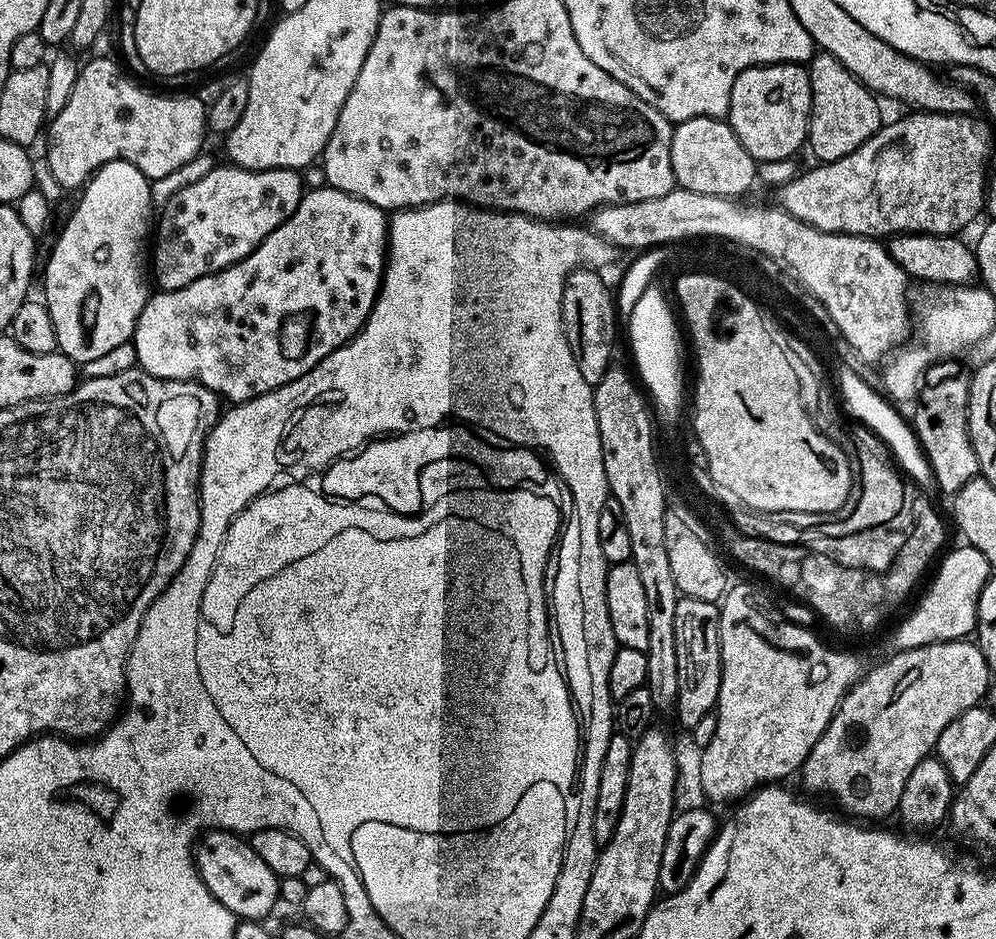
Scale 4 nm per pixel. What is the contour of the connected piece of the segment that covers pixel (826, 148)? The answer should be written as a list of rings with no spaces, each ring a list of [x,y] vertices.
[[[829,52],[813,55],[806,67],[812,91],[807,147],[812,148],[815,159],[820,162],[846,158],[846,154],[858,150],[858,146],[865,144],[882,127],[881,101]]]

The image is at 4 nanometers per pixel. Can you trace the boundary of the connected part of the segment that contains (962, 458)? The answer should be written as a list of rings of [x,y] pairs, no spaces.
[[[967,375],[948,376],[937,384],[926,384],[918,392],[919,408],[914,417],[916,437],[932,467],[935,487],[949,494],[955,494],[975,476],[980,475],[978,454],[974,454],[974,446],[970,442],[968,433],[970,380]]]

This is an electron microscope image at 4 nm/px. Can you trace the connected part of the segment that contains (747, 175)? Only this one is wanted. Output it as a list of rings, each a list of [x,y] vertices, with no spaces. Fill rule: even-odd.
[[[703,116],[679,121],[672,130],[670,166],[674,170],[677,185],[686,190],[694,190],[698,194],[740,198],[743,197],[743,192],[750,191],[752,183],[755,185],[758,180],[758,161],[750,155],[746,146],[742,146],[742,142],[738,142],[734,130],[724,118],[715,120],[709,116]]]

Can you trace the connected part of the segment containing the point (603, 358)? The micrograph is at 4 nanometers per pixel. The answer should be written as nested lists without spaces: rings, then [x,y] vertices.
[[[581,266],[569,274],[564,283],[562,298],[564,333],[578,362],[578,370],[582,370],[582,378],[586,378],[586,382],[593,386],[604,377],[605,370],[613,363],[612,343],[616,340],[616,322],[618,323],[613,293],[608,293],[603,278],[596,272],[599,271]]]

